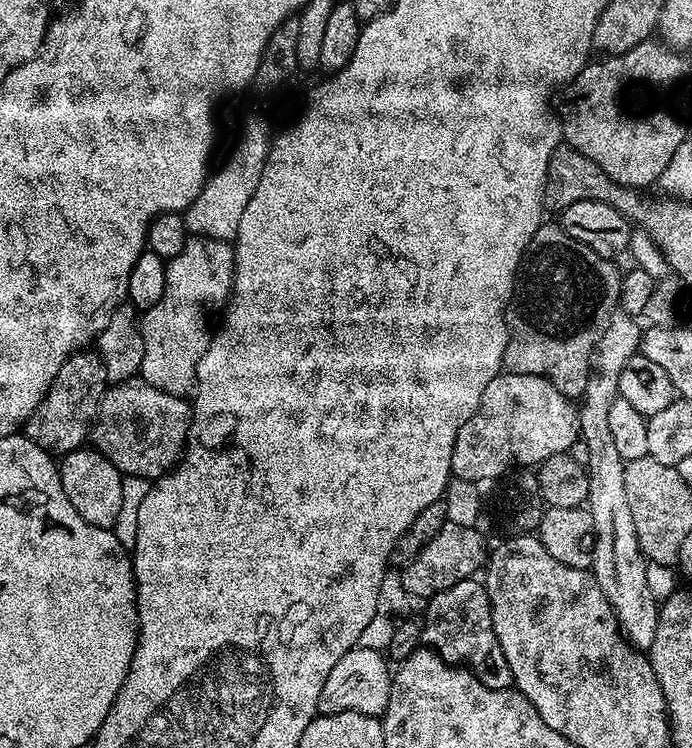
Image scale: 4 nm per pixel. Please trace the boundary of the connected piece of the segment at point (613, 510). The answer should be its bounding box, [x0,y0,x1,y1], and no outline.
[578,310,658,650]

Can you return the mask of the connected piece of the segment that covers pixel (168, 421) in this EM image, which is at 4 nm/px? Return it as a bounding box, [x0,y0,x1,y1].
[90,378,189,482]

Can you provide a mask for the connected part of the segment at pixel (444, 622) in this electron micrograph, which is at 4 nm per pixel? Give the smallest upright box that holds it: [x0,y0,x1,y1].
[422,579,513,688]

